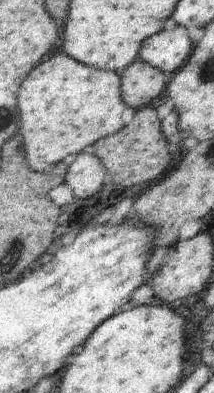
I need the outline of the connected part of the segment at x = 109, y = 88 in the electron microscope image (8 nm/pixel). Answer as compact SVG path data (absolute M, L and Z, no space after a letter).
M62 52L35 65L27 74L17 92L17 108L21 122L18 137L23 142L27 164L31 170L42 172L48 171L61 161L71 160L79 153L86 152L98 140L120 131L124 127L121 114L125 112L127 106L121 96L121 78L116 71L81 64Z

